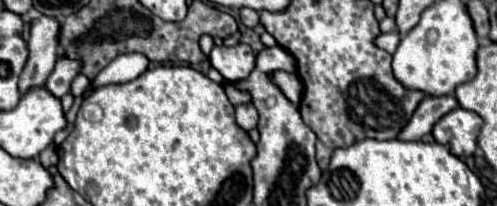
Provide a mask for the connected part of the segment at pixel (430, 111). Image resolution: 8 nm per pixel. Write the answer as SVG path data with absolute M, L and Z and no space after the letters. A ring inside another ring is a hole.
M443 95L443 97L423 97L419 107L415 109L411 121L401 129L397 139L403 141L419 141L423 135L431 133L433 125L451 109L455 109L459 103L455 95Z

